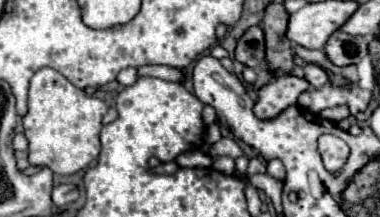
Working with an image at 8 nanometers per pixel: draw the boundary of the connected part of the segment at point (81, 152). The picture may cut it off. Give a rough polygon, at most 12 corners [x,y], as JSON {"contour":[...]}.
{"contour":[[54,68],[30,80],[30,164],[56,174],[100,152],[108,106]]}

